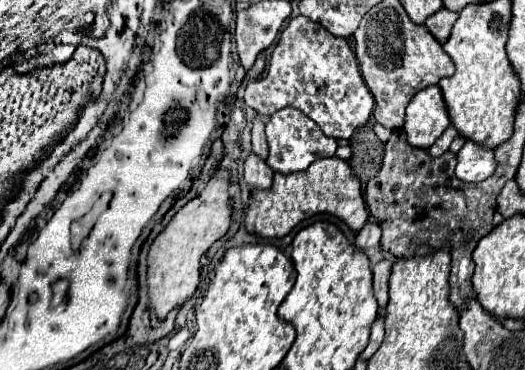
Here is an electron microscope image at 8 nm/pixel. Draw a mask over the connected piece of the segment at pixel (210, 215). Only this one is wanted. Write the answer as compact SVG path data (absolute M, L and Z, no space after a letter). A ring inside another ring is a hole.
M217 168L207 186L201 194L189 200L167 224L167 228L155 238L151 244L147 262L149 274L149 310L155 314L157 320L163 320L177 304L183 304L187 298L193 296L199 274L201 274L201 256L209 250L209 246L223 238L229 230L231 222L231 198L229 198L229 178L231 172L227 168Z

